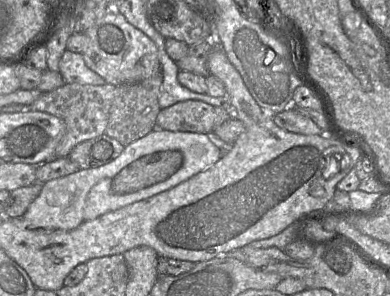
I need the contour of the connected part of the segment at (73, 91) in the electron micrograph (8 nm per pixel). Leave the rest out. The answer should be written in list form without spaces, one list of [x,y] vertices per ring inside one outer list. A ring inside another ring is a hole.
[[[66,83],[50,92],[42,93],[30,106],[29,110],[52,114],[64,121],[66,132],[58,144],[53,158],[68,157],[71,150],[79,143],[105,133],[109,112],[115,97],[116,86],[84,85]]]

